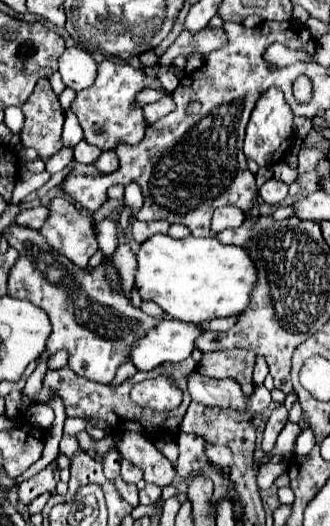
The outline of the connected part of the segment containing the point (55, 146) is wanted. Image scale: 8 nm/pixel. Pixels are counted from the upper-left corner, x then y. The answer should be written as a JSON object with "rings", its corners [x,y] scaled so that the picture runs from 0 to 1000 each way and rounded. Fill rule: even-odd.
{"rings":[[[142,148],[118,152],[100,179],[64,205],[76,217],[76,236],[58,251],[58,262],[70,278],[106,281],[118,300],[142,308],[191,281],[185,247],[197,228],[197,213]]]}

